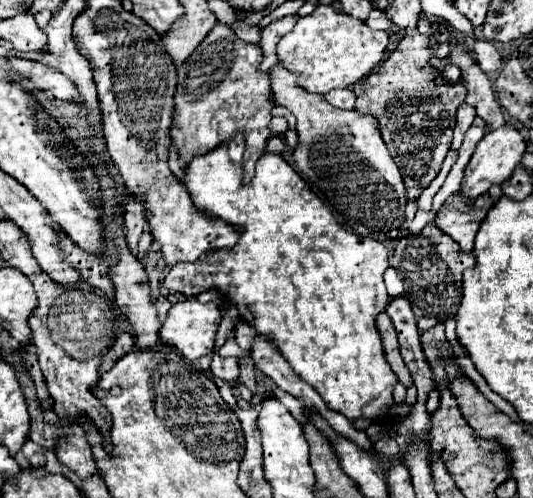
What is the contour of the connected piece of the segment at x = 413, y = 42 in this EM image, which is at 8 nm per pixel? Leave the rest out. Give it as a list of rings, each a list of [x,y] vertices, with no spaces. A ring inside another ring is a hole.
[[[408,33],[406,37],[400,39],[400,43],[396,45],[396,49],[388,51],[382,67],[374,69],[372,73],[368,73],[362,81],[358,81],[354,85],[354,93],[356,93],[356,111],[360,113],[372,113],[374,117],[378,117],[380,121],[380,133],[382,139],[390,151],[390,155],[394,157],[396,165],[400,167],[404,185],[406,185],[406,201],[412,203],[420,197],[420,193],[432,183],[432,179],[438,175],[442,161],[452,145],[452,131],[454,131],[454,115],[458,105],[464,101],[466,97],[466,89],[462,89],[460,83],[446,83],[442,73],[438,73],[430,63],[430,41],[426,35],[416,33]]]

